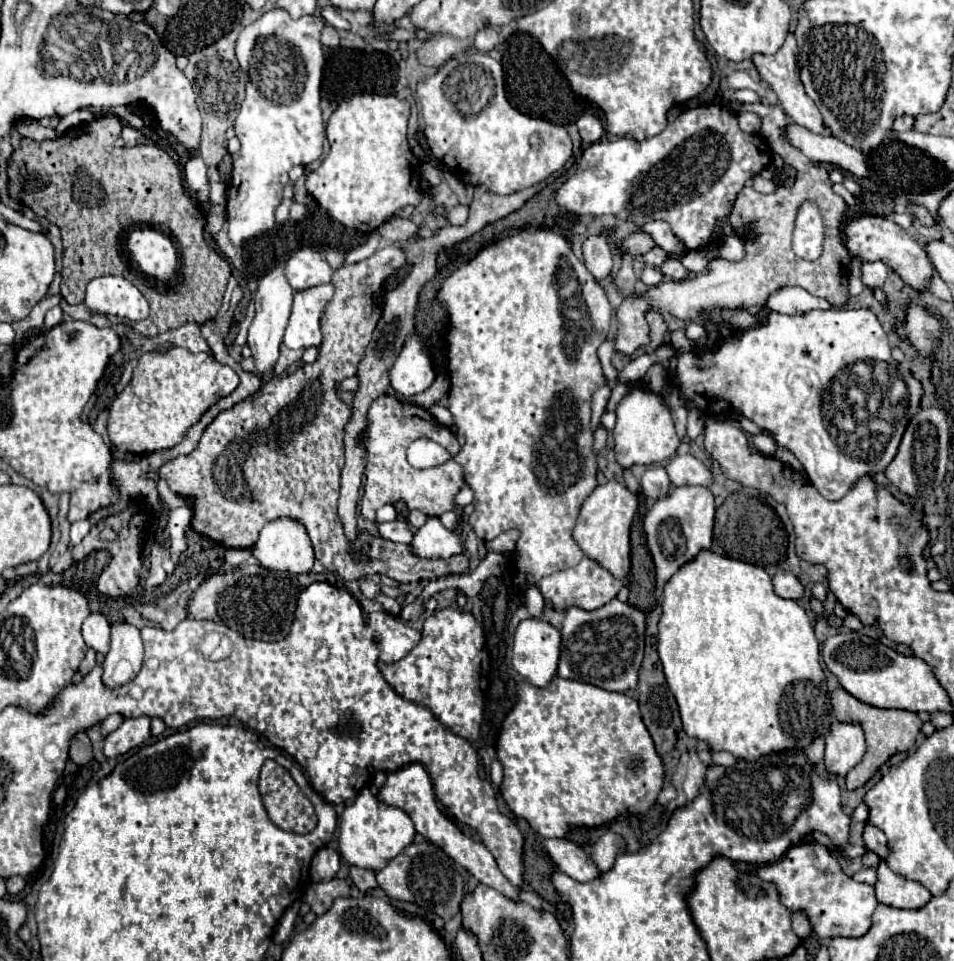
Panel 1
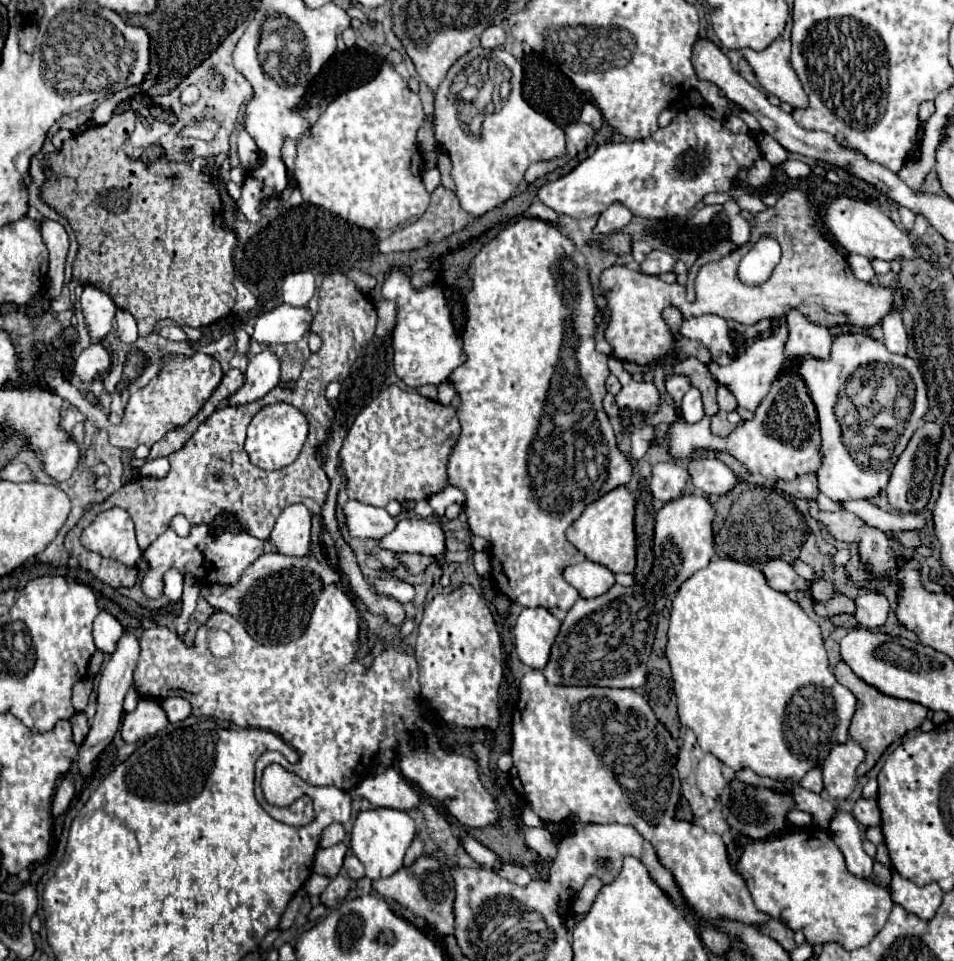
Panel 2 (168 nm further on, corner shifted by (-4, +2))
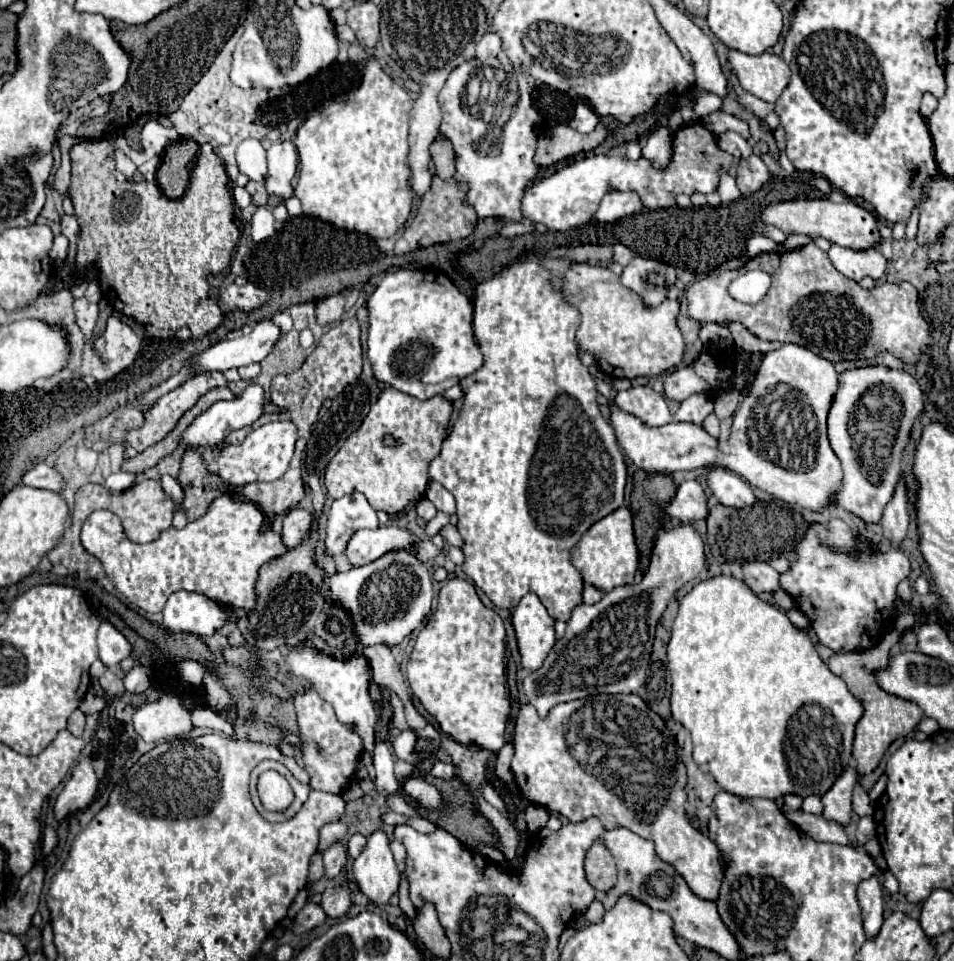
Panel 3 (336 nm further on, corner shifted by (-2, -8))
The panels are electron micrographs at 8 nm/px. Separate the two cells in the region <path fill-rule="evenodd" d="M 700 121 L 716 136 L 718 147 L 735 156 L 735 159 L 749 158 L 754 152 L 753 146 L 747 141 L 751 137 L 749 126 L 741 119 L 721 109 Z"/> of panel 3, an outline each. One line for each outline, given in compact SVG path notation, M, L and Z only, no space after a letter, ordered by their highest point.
M716 110L712 114L708 114L705 118L700 119L702 125L706 125L706 129L712 132L712 135L722 134L722 132L734 131L745 139L751 136L749 126L741 119L727 114L726 111Z
M734 131L717 134L716 139L718 147L735 156L735 159L749 158L754 152L747 139Z

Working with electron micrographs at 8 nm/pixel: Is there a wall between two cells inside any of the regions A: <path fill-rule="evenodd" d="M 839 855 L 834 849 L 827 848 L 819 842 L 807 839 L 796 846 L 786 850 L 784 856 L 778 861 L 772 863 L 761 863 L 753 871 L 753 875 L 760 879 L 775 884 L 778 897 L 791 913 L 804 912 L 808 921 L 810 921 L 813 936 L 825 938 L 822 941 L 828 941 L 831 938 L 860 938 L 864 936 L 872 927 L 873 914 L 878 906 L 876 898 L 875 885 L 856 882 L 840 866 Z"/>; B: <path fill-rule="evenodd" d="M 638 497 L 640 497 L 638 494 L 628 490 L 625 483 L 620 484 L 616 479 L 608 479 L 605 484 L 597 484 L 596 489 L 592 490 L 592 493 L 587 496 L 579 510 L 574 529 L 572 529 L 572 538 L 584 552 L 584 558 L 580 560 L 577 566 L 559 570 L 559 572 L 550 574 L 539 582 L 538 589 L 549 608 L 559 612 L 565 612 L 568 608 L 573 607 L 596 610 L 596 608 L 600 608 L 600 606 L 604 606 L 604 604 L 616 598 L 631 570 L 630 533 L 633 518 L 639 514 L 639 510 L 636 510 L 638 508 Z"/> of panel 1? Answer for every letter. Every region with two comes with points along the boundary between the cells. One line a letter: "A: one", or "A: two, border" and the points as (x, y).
A: one
B: two, border (584, 555), (597, 561), (614, 576), (623, 580)

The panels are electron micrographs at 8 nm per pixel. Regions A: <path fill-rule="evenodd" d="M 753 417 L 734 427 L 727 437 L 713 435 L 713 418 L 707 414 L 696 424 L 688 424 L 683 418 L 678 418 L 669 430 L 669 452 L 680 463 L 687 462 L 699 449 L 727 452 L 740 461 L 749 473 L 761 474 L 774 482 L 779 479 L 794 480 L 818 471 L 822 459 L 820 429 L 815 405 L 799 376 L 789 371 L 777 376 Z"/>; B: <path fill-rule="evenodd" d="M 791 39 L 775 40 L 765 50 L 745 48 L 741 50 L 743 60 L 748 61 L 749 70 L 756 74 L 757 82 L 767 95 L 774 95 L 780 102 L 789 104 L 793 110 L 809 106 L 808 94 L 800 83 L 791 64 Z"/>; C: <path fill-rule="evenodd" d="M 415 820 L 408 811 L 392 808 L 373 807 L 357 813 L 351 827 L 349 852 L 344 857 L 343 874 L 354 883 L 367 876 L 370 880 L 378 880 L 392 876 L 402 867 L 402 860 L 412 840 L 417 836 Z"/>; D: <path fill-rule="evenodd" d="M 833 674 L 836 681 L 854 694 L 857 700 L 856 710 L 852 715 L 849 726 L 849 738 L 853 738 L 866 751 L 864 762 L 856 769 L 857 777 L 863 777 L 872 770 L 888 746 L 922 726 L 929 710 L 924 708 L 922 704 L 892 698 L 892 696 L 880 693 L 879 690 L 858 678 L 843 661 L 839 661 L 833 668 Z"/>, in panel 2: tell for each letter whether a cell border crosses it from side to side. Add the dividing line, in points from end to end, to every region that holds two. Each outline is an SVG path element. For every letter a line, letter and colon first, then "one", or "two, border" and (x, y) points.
A: one
B: one
C: two, border (349, 852), (362, 864), (365, 875)
D: one

